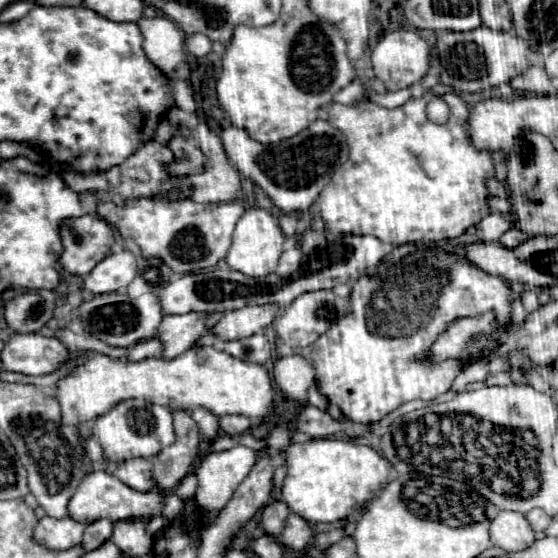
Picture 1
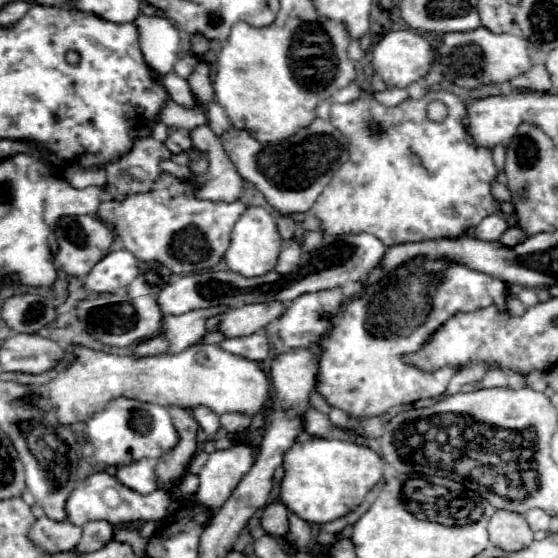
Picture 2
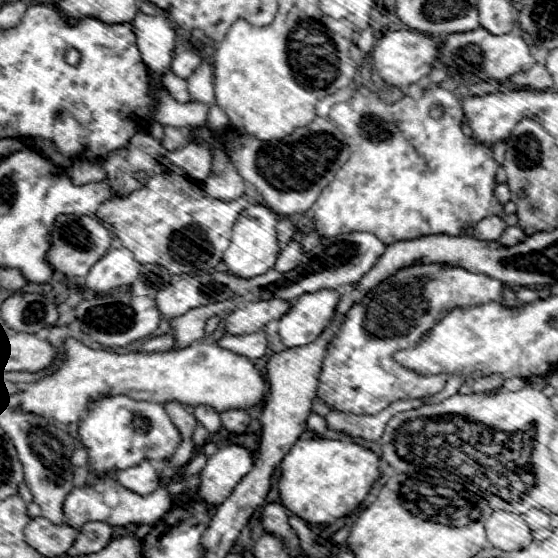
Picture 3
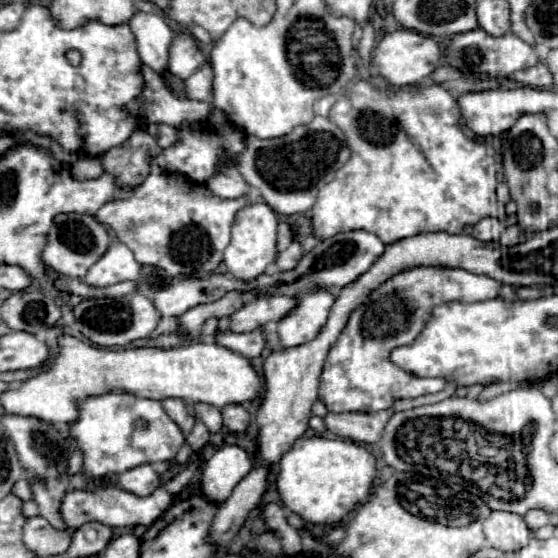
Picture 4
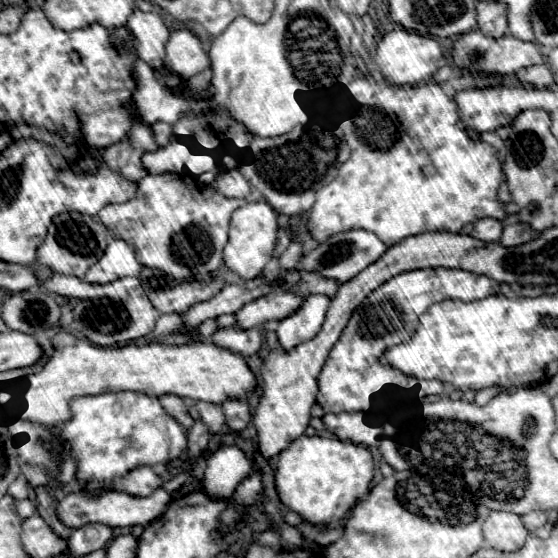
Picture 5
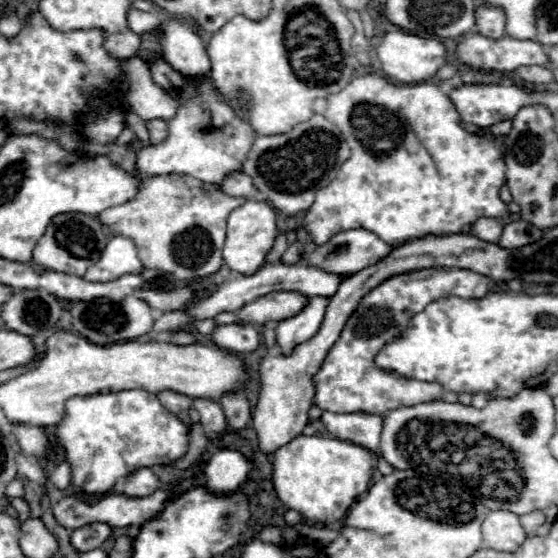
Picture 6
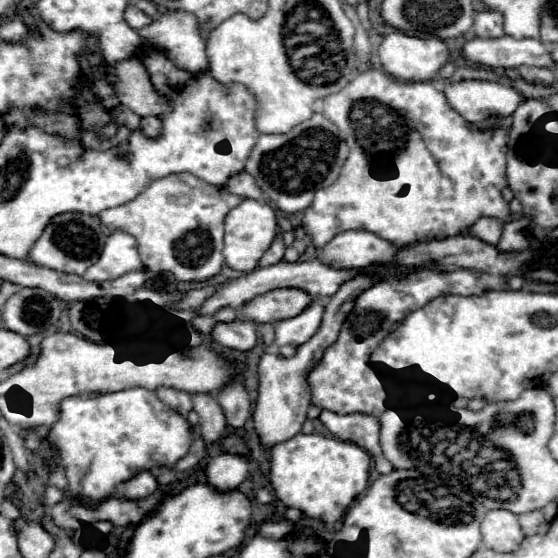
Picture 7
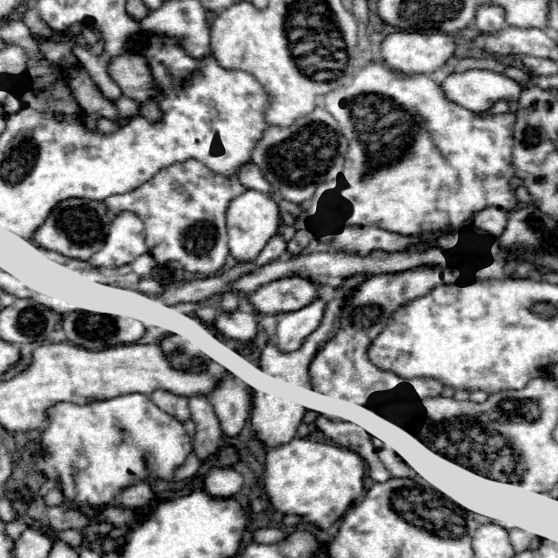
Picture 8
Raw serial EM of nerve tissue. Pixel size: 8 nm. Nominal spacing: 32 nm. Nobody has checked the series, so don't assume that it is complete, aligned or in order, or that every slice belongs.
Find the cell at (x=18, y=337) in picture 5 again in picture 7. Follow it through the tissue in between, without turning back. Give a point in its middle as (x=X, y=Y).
(x=1, y=349)

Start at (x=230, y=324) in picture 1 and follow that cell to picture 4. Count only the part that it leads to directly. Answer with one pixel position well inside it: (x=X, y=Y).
(x=264, y=310)

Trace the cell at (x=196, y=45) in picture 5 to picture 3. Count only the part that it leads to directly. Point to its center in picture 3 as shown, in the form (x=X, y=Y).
(x=186, y=60)

